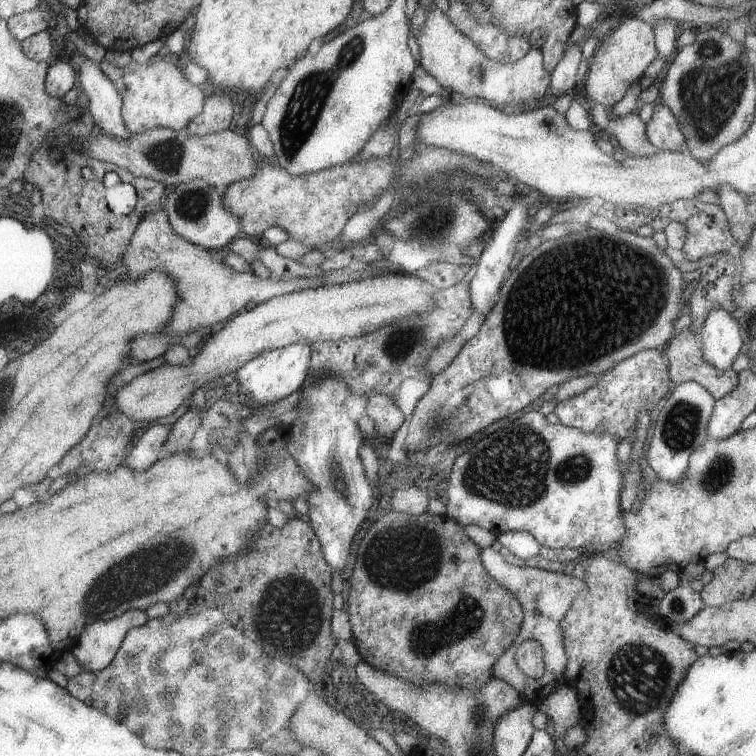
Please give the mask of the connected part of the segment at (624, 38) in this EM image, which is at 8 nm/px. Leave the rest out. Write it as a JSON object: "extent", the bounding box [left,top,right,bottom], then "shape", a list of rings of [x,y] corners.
{"extent":[585,18,656,107],"shape":[[[623,18],[615,30],[608,33],[607,38],[599,41],[590,56],[591,62],[585,76],[585,94],[594,103],[611,107],[625,94],[625,88],[635,78],[641,78],[647,66],[656,58],[653,26],[637,18]]]}

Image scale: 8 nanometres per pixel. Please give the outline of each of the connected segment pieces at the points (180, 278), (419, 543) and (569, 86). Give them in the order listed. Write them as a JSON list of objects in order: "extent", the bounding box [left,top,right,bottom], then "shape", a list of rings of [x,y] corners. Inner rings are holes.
[{"extent":[123,209,324,335],"shape":[[[163,209],[143,216],[133,238],[126,248],[123,264],[127,266],[126,276],[131,281],[141,278],[147,271],[160,270],[173,280],[176,299],[170,321],[162,328],[161,334],[184,335],[203,327],[211,329],[222,325],[246,306],[250,301],[259,304],[275,295],[286,295],[291,291],[312,289],[324,284],[320,271],[313,277],[297,277],[291,280],[261,279],[249,270],[240,273],[228,267],[212,252],[191,244],[177,236],[170,227],[168,216]]]},{"extent":[345,510,522,691],"shape":[[[426,510],[420,515],[408,515],[397,511],[383,514],[379,520],[368,525],[357,548],[357,558],[349,576],[349,596],[345,600],[345,611],[348,614],[352,641],[357,647],[362,661],[369,663],[373,668],[382,670],[413,686],[425,683],[443,683],[459,689],[477,691],[491,682],[492,668],[502,656],[503,651],[511,646],[520,631],[522,624],[522,605],[519,604],[515,594],[508,591],[502,584],[494,579],[483,566],[482,550],[466,535],[464,528],[456,520],[447,515],[432,515]]]},{"extent":[545,43,582,97],"shape":[[[576,43],[574,46],[569,47],[562,60],[550,72],[550,81],[545,96],[556,97],[563,93],[573,93],[573,85],[576,82],[575,73],[579,61],[582,59],[580,45],[581,43]]]}]

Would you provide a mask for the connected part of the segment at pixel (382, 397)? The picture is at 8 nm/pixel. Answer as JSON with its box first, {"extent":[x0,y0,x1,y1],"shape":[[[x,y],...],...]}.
{"extent":[364,392,404,444],"shape":[[[384,392],[373,394],[368,397],[364,411],[374,422],[377,441],[389,444],[394,432],[404,420],[403,413],[395,406],[394,401]]]}

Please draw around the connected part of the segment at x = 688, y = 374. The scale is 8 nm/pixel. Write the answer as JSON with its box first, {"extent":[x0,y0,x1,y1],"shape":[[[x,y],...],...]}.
{"extent":[665,328,738,400],"shape":[[[688,328],[682,329],[665,345],[667,366],[671,380],[675,384],[695,381],[703,385],[707,392],[717,400],[726,395],[738,382],[738,373],[732,369],[712,368],[702,356],[702,348],[697,335]]]}

